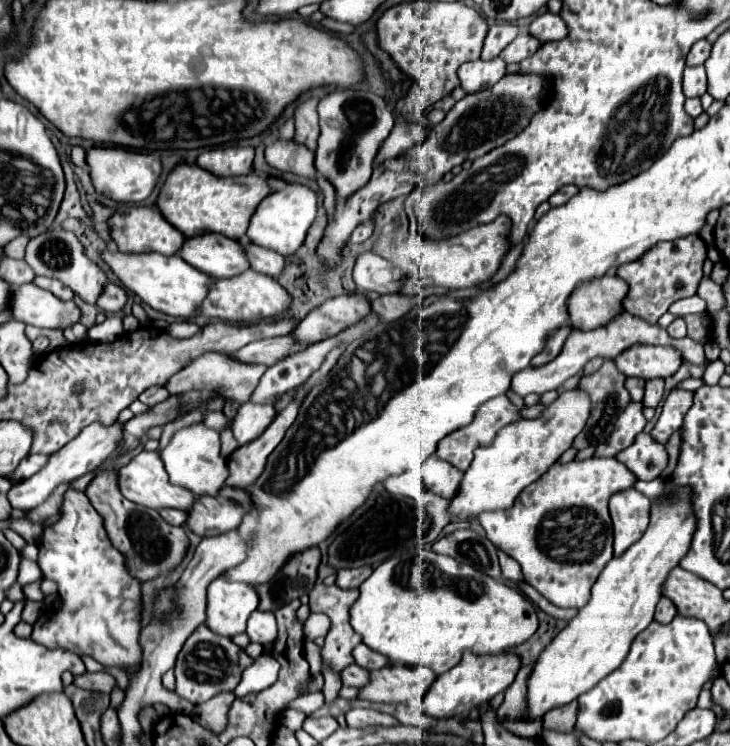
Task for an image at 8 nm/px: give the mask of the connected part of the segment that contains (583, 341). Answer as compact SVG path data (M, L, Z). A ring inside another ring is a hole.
M620 312L620 314L616 314L610 322L606 322L606 326L602 326L602 328L598 328L598 330L588 330L588 332L584 332L584 330L574 328L574 330L570 332L570 336L568 336L568 340L566 340L566 344L564 344L564 348L562 348L562 352L558 354L556 360L552 360L550 364L544 364L544 366L540 366L540 368L528 366L528 368L516 372L514 378L512 378L512 386L510 386L510 388L512 388L518 396L526 396L526 394L532 394L532 392L544 394L544 392L550 392L550 390L558 390L568 378L580 374L588 360L598 358L598 356L600 356L600 358L608 358L608 360L610 360L610 358L616 358L618 354L622 354L624 350L628 350L628 348L634 346L634 344L646 344L646 346L674 346L676 350L680 350L680 352L684 354L684 358L686 358L688 362L692 362L692 364L696 364L696 366L700 366L700 364L706 362L704 344L694 342L694 340L690 340L690 338L674 340L674 338L670 338L668 332L666 332L664 328L660 328L658 324L650 324L650 322L638 318L638 316L634 316L634 314L630 314L630 312Z

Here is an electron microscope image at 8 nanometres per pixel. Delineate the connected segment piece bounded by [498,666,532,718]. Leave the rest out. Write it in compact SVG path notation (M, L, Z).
M524 666L520 668L514 684L506 690L506 698L502 702L502 706L498 708L498 716L500 718L518 718L526 706L526 680L530 676L530 668L532 666Z

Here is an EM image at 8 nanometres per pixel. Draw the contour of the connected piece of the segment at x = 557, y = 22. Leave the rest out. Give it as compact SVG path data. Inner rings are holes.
M546 12L538 18L534 18L534 22L528 26L528 30L540 42L562 40L568 36L568 26L564 24L564 20L558 14L552 14L552 12Z

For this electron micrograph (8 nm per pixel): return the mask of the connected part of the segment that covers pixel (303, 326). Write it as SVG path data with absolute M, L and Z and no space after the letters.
M362 292L342 294L328 298L324 304L314 308L292 332L302 344L320 342L326 338L332 338L334 334L340 334L346 330L346 326L352 326L360 318L366 318L370 314L370 300Z

